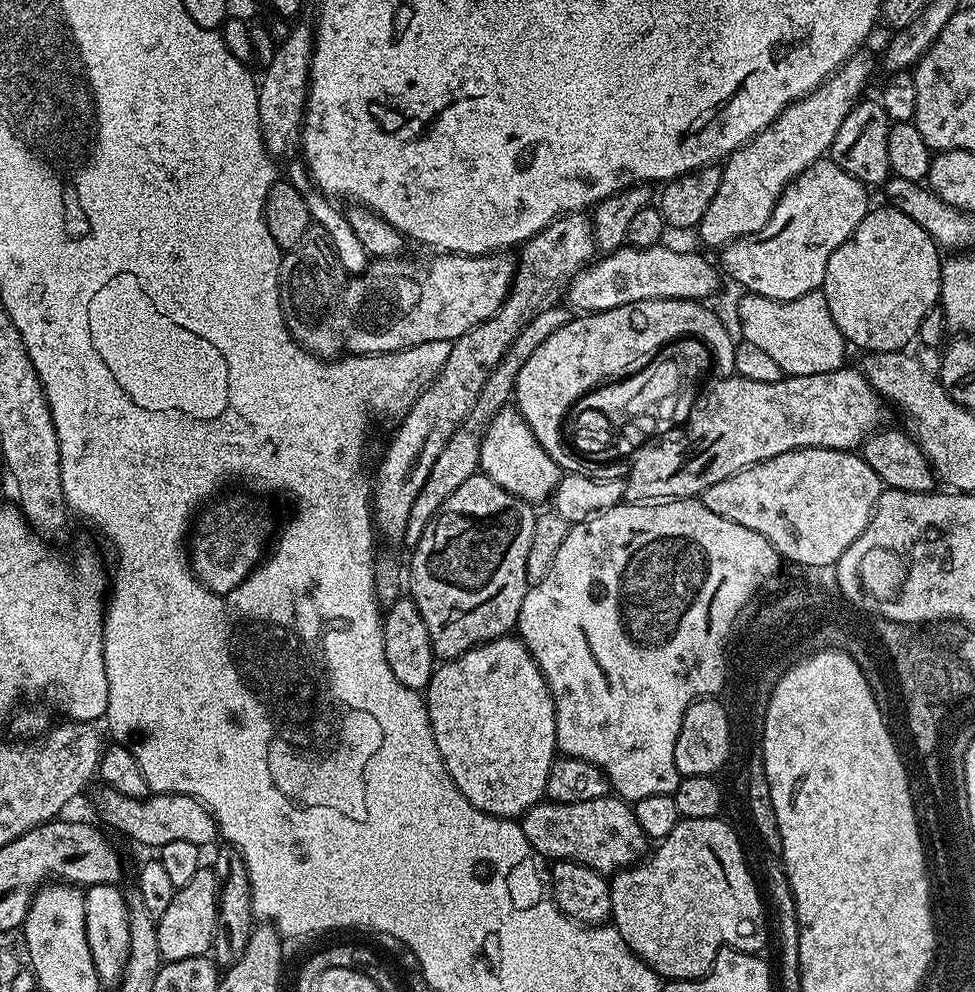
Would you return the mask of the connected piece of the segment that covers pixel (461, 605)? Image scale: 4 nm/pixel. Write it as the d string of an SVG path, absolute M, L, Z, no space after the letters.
M483 474L466 478L466 482L462 482L462 486L458 486L458 490L454 490L454 494L450 494L450 498L446 498L446 502L442 502L442 506L426 526L422 538L411 549L412 561L409 562L408 568L406 564L406 592L414 602L414 606L418 606L418 614L422 614L422 622L426 622L426 630L430 630L432 655L437 661L443 662L458 658L471 648L496 640L500 636L509 635L515 629L518 614L522 610L522 598L526 598L530 587L526 578L526 554L530 551L530 538L534 535L534 522L537 515L537 509L528 501L510 494L505 488L498 486L489 476Z

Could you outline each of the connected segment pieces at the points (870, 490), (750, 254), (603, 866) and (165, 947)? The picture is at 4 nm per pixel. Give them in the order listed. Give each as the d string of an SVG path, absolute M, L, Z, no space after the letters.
M799 448L769 460L759 460L722 482L714 482L714 486L703 492L702 499L706 510L738 526L746 526L746 530L754 530L754 534L762 534L762 538L772 543L774 550L787 563L789 560L803 569L835 560L840 551L847 549L848 541L866 530L881 491L878 474L870 470L863 455L852 450L839 452L829 448Z
M830 158L814 162L798 178L794 178L786 186L784 193L774 206L774 214L762 230L749 236L730 242L719 253L719 267L723 275L728 276L736 284L741 284L749 293L765 296L771 300L793 300L802 298L808 292L817 291L824 283L826 266L830 262L830 254L842 246L854 234L862 218L870 211L868 204L869 189L862 182L850 178L846 170L842 170Z
M615 795L595 796L586 802L541 802L519 821L530 846L549 861L577 860L605 874L615 874L644 859L650 848L648 835L638 826L633 805Z
M201 866L186 882L176 889L170 906L156 920L158 950L161 961L208 956L216 929L216 874L211 867Z

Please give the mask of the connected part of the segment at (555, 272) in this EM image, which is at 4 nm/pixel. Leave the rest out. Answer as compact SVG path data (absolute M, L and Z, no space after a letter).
M584 212L557 216L550 226L524 241L519 249L520 260L518 256L512 286L500 309L486 322L451 341L450 358L446 358L446 366L442 366L440 375L399 417L400 425L389 438L384 457L376 468L376 481L370 484L372 522L379 539L381 536L384 540L403 541L410 506L414 506L418 490L426 486L426 478L430 478L430 470L438 454L442 454L442 446L446 446L450 434L458 430L474 402L478 402L478 394L482 394L482 386L486 378L490 378L494 366L498 366L502 354L506 354L510 342L518 338L528 322L542 310L553 307L559 296L561 299L565 295L572 277L593 259L592 254L595 255L597 250L591 215Z

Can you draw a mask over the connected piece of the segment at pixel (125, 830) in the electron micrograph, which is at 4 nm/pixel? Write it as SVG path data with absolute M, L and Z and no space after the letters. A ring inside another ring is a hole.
M101 783L100 788L92 792L92 804L96 812L116 832L129 836L136 844L145 844L152 850L166 846L166 842L191 842L201 848L216 840L218 829L213 817L203 804L192 796L183 796L177 792L158 792L144 799L130 798L109 784Z

